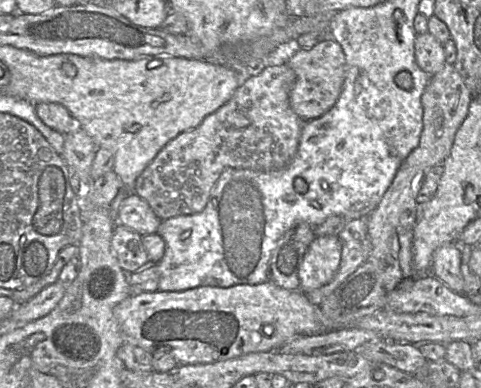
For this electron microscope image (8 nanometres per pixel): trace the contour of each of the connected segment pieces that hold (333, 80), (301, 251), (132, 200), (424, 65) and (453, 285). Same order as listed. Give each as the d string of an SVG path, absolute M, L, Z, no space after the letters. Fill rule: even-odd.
M330 36L311 48L299 48L288 59L296 80L290 91L290 105L304 121L322 116L337 102L345 80L345 56L342 47Z
M296 221L277 241L269 263L269 280L286 290L300 290L299 268L303 257L316 237L315 228Z
M134 192L120 204L117 225L126 226L141 236L156 233L161 222L150 205Z
M429 32L417 34L415 59L418 66L432 76L441 71L446 63L444 46Z
M458 242L437 248L433 254L431 274L456 293L462 293L464 279L461 273L461 246Z

